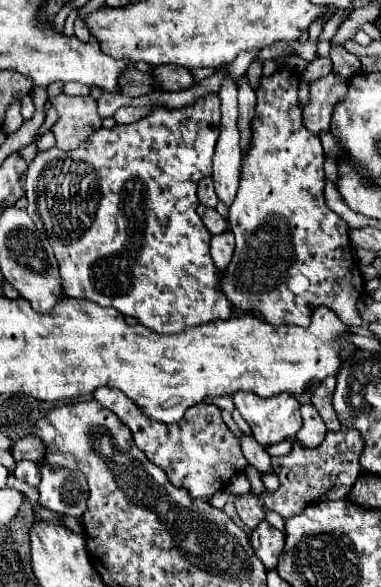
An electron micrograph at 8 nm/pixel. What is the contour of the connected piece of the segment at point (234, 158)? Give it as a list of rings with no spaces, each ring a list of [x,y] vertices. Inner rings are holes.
[[[224,78],[220,86],[222,98],[222,124],[220,124],[220,138],[216,144],[214,154],[214,186],[220,202],[230,206],[234,202],[238,180],[240,180],[240,162],[242,162],[242,148],[240,148],[240,132],[238,132],[238,102],[236,102],[236,82],[232,78]]]

